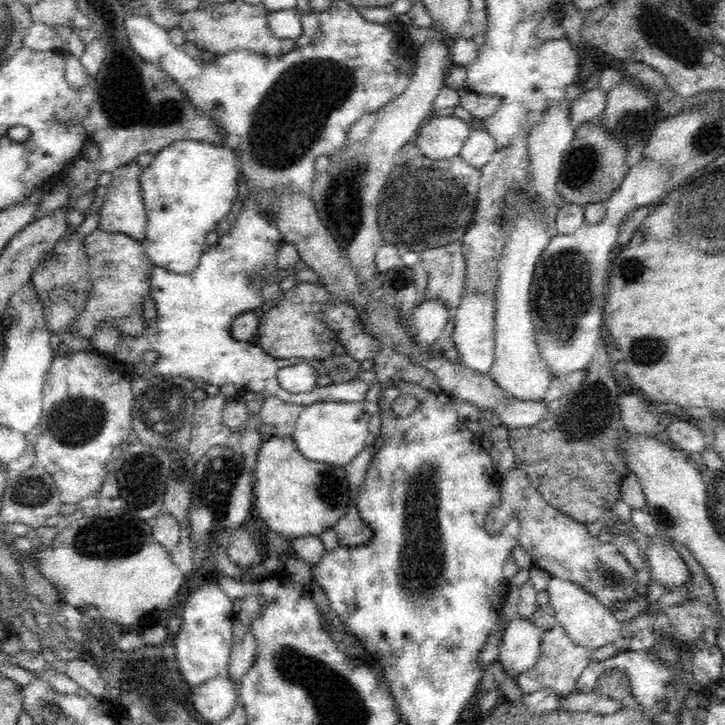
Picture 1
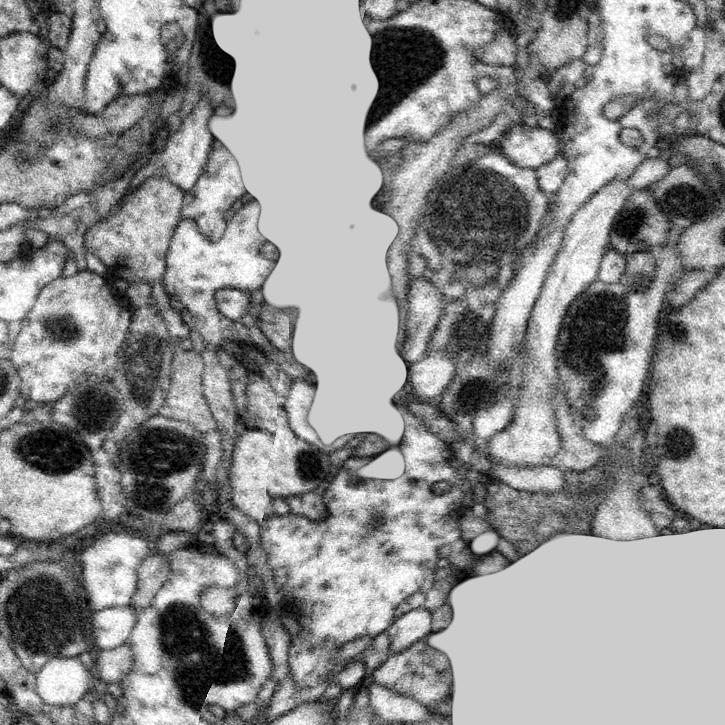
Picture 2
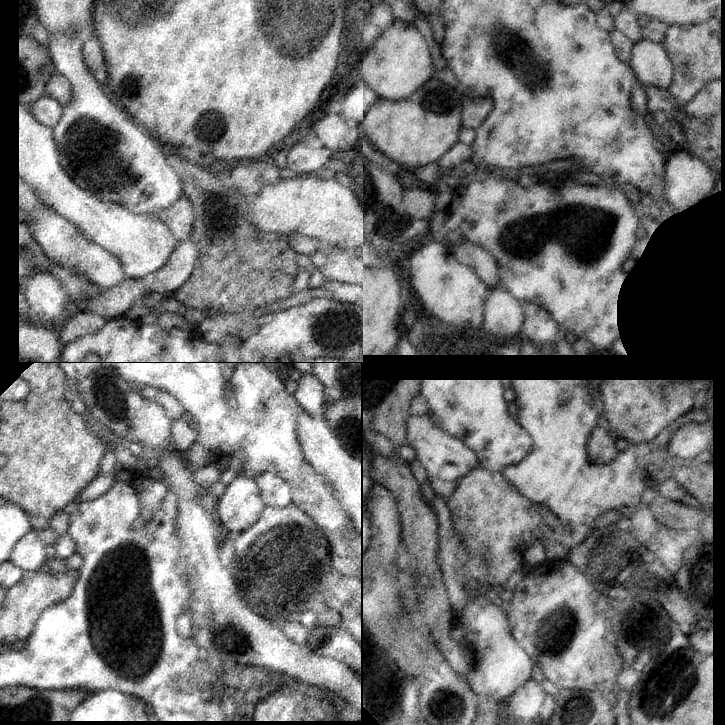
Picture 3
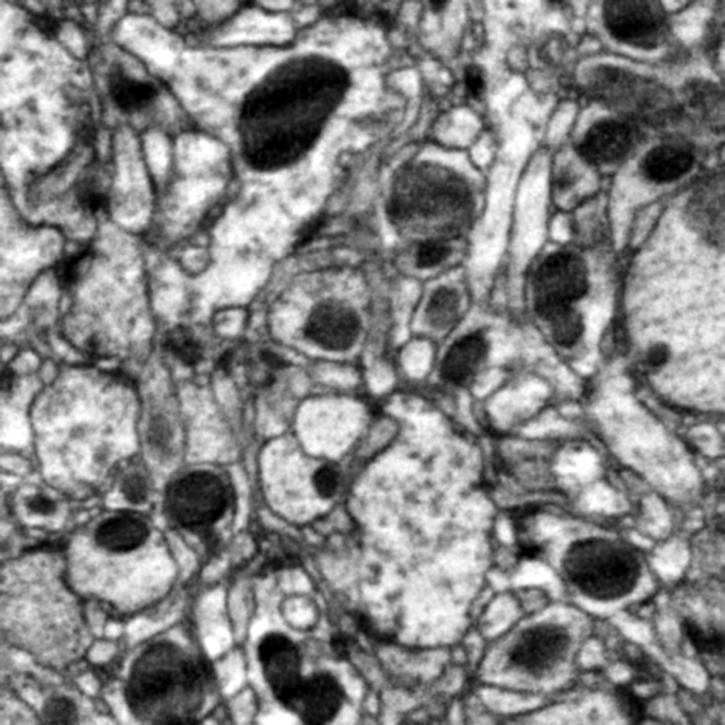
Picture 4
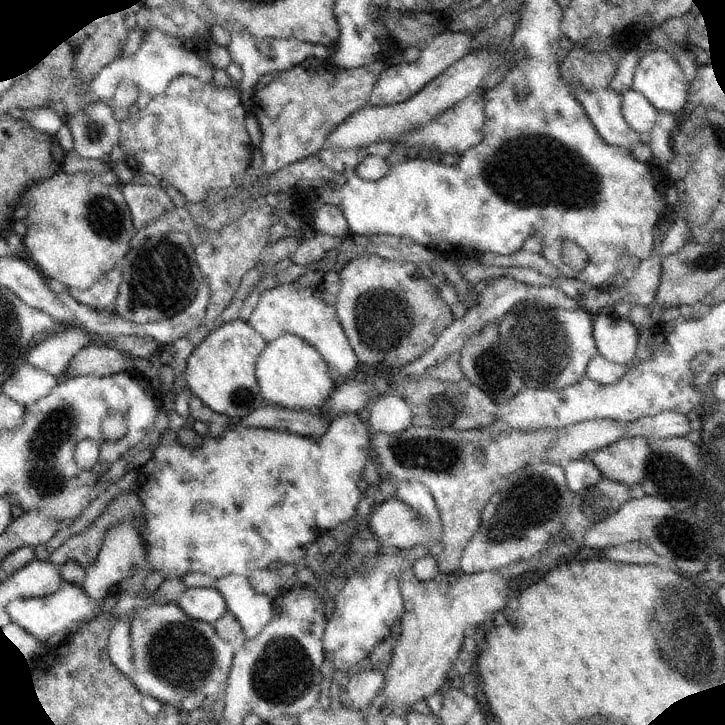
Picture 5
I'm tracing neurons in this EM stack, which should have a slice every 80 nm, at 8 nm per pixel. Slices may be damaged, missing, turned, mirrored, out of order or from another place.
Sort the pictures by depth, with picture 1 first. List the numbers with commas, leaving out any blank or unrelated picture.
1, 3, 2, 4, 5

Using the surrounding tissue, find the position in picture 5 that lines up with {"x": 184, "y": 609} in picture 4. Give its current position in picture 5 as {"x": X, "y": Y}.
{"x": 54, "y": 310}

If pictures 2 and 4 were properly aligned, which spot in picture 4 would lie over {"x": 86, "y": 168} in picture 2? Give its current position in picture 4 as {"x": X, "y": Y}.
{"x": 25, "y": 260}

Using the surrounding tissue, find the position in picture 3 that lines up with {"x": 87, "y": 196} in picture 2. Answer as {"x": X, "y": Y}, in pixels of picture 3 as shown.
{"x": 444, "y": 569}

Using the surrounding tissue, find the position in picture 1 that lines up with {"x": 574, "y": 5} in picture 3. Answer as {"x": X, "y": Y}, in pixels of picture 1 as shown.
{"x": 496, "y": 535}

